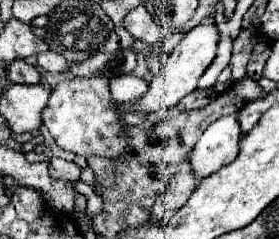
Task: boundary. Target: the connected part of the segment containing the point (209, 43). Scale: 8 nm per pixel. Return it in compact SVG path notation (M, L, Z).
M205 18L189 34L185 34L183 40L169 54L169 60L163 66L163 72L153 78L147 94L133 106L135 112L149 114L149 112L155 112L155 110L161 110L161 108L177 106L183 96L187 96L189 92L193 92L197 88L197 80L203 76L203 72L209 68L209 64L217 56L217 44L219 44L219 28L217 28L213 18Z

